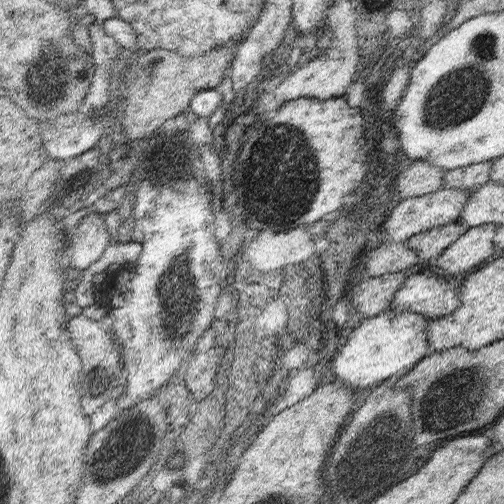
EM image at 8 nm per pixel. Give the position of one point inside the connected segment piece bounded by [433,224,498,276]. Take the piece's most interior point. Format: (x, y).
(476, 245)

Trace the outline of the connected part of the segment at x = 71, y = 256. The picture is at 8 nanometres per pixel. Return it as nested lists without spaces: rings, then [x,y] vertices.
[[[92,211],[83,218],[65,256],[68,268],[88,270],[104,256],[106,248],[114,243],[107,219],[107,215]]]

